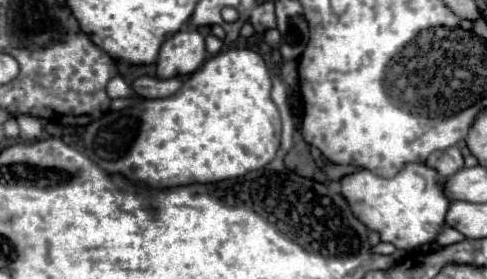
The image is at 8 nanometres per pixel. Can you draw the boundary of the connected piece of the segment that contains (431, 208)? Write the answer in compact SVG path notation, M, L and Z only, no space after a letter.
M406 164L396 176L382 178L370 170L358 170L340 178L340 194L348 202L352 214L368 228L380 234L382 242L394 244L398 250L414 250L434 242L444 226L450 200L442 192L440 176L424 164Z

